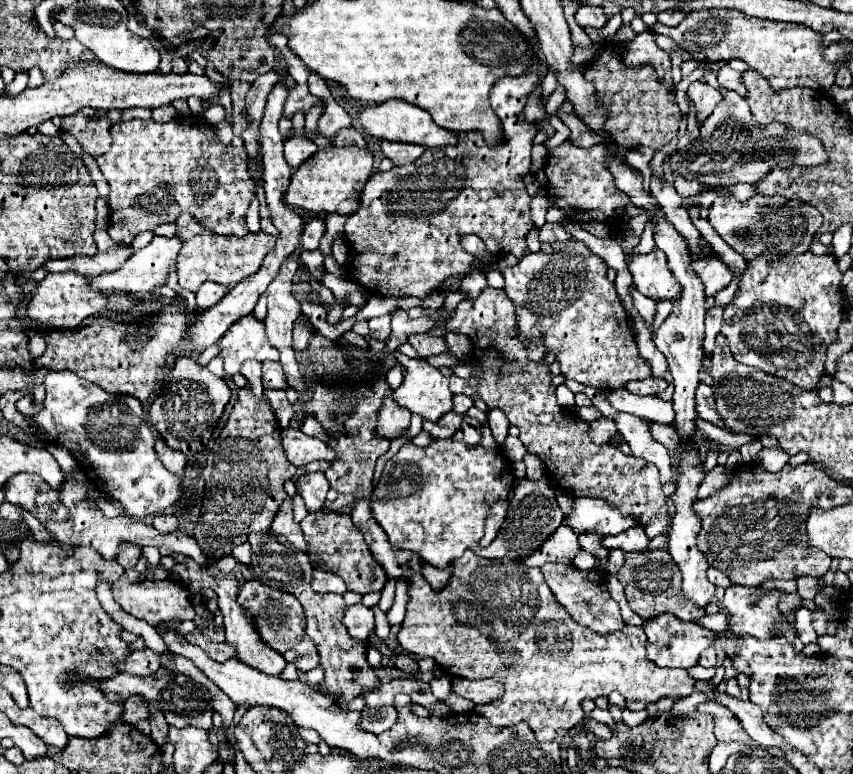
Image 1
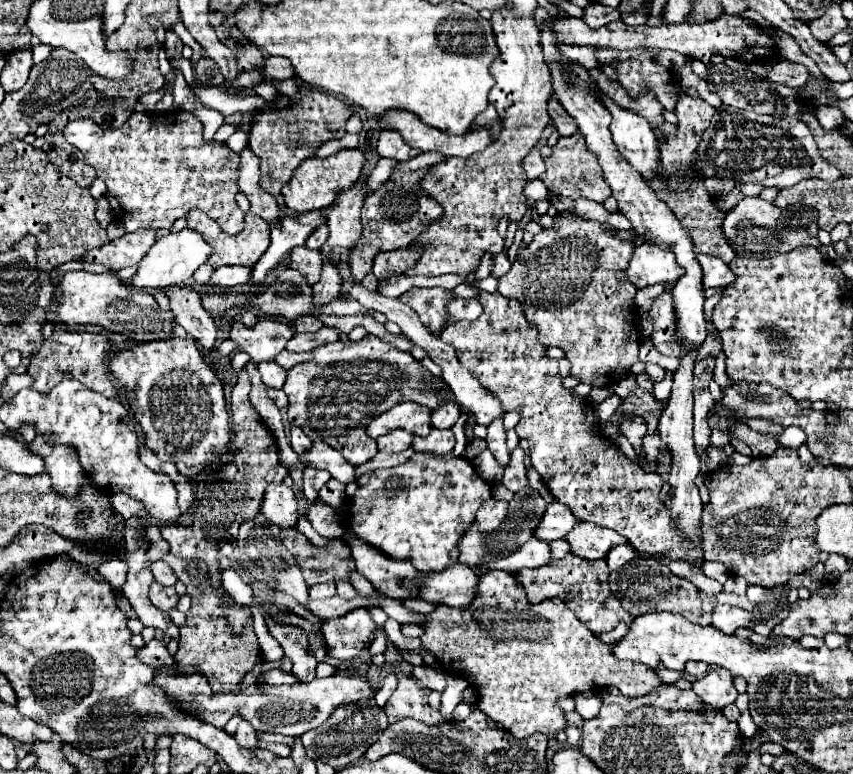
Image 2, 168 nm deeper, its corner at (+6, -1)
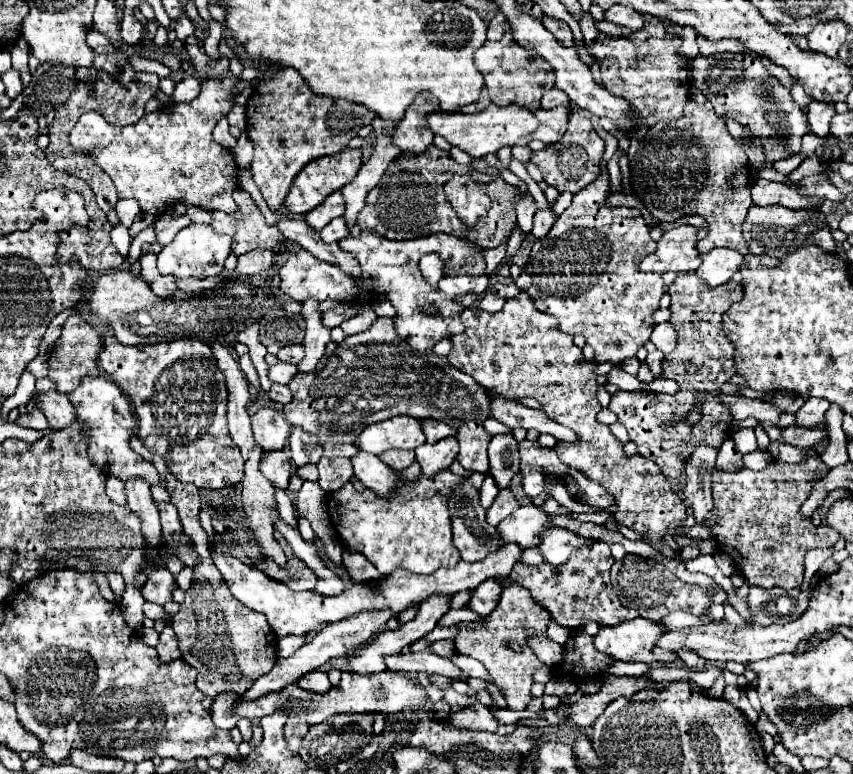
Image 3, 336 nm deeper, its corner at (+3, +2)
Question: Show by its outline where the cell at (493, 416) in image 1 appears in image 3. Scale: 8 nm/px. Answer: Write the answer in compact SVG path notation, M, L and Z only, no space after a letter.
M512 433L494 435L488 445L488 457L490 457L490 475L496 479L498 487L508 487L510 479L518 473L518 443Z

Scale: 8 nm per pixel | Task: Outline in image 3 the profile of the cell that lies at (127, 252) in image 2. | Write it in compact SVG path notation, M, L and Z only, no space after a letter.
M158 215L156 219L154 219L154 223L152 223L152 229L154 229L154 233L156 233L156 243L158 245L168 245L172 239L174 239L174 235L182 229L182 227L186 227L190 223L190 219L188 219L188 215L182 215L182 217L178 217L178 219L174 219L174 217L168 217L168 215Z

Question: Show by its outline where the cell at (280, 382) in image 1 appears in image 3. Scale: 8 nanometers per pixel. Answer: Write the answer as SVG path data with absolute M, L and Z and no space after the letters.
M278 361L276 365L272 365L270 369L268 369L268 377L270 377L270 381L272 383L290 383L292 381L292 377L296 375L296 365L290 365L290 363L282 363L282 361Z

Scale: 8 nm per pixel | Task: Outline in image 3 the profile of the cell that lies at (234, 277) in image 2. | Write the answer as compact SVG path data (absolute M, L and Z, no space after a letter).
M254 249L250 253L244 253L238 257L238 265L234 269L234 273L240 277L252 277L258 271L264 271L272 265L272 251L262 251L262 249Z

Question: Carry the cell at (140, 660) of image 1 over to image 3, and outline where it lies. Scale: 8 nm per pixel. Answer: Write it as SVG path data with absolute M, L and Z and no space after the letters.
M164 627L164 631L160 633L160 641L156 645L156 651L158 651L158 657L162 659L162 663L170 663L180 657L178 641L176 641L172 627Z

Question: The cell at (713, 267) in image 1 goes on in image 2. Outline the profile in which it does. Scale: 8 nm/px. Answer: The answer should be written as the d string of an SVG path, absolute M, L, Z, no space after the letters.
M697 256L697 262L703 268L703 288L729 286L735 280L735 274L719 256Z

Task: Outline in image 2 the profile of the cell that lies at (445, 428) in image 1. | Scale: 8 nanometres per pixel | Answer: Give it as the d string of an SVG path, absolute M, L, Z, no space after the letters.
M433 428L427 438L413 438L411 448L415 452L431 452L437 456L445 456L453 450L455 446L455 436L451 430L437 430Z

